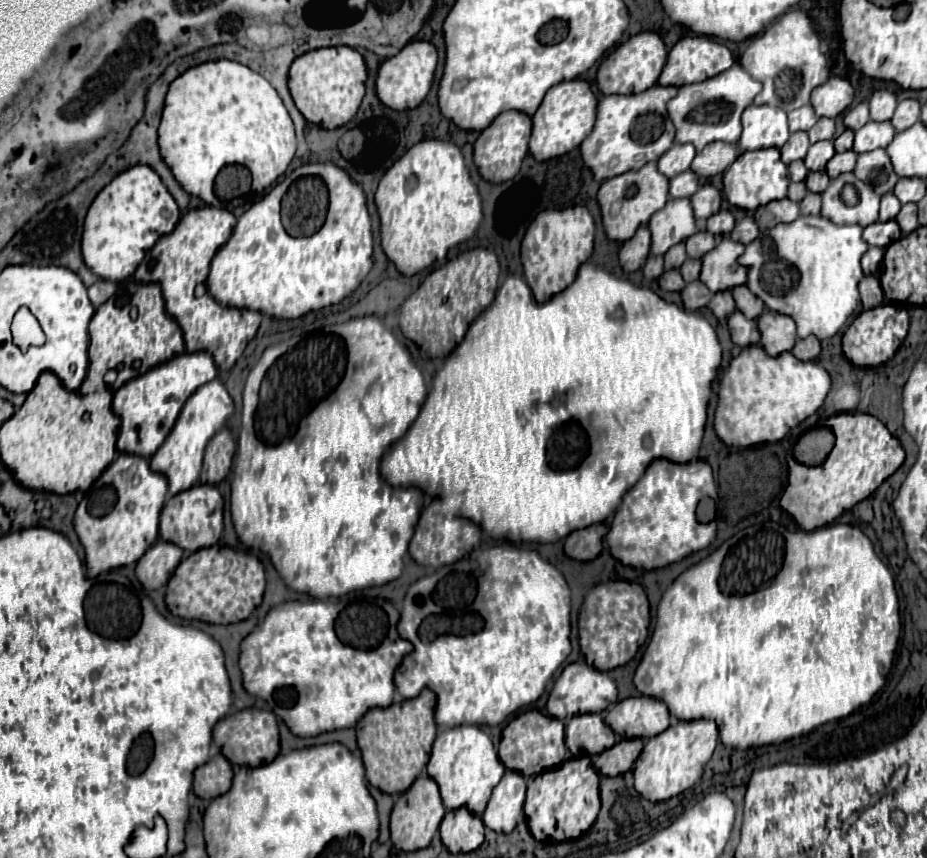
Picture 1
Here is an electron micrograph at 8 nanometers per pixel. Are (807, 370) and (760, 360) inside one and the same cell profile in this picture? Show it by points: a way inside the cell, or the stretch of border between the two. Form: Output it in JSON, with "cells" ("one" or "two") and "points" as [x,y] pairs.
{"cells":"one","points":[[783,375]]}

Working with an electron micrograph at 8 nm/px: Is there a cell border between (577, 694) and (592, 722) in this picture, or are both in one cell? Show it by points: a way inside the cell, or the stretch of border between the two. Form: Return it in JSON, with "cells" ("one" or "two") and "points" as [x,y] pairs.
{"cells":"two","points":[[566,723],[576,715],[586,713],[602,714]]}

